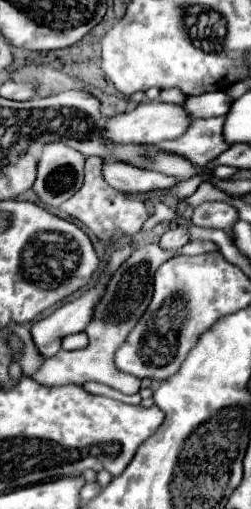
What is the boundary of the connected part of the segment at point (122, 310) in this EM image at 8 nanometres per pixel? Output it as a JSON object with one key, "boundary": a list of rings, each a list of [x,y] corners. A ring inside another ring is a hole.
{"boundary":[[[187,241],[177,251],[167,251],[167,249],[159,247],[159,243],[149,243],[149,245],[143,245],[141,249],[137,249],[117,269],[117,273],[109,281],[105,295],[95,311],[95,317],[85,329],[85,333],[89,337],[89,345],[79,351],[59,351],[57,355],[45,359],[41,365],[41,371],[37,371],[37,375],[33,375],[33,379],[45,387],[83,385],[87,381],[97,381],[97,383],[109,385],[109,387],[113,387],[121,393],[127,393],[127,395],[137,393],[141,379],[117,371],[115,363],[113,363],[113,353],[117,351],[117,347],[121,347],[121,343],[125,341],[125,335],[135,327],[137,319],[145,313],[145,307],[149,305],[149,299],[153,295],[153,281],[151,279],[153,279],[155,269],[175,255],[197,255],[197,253],[215,251],[215,249],[217,249],[217,245],[211,241]]]}

